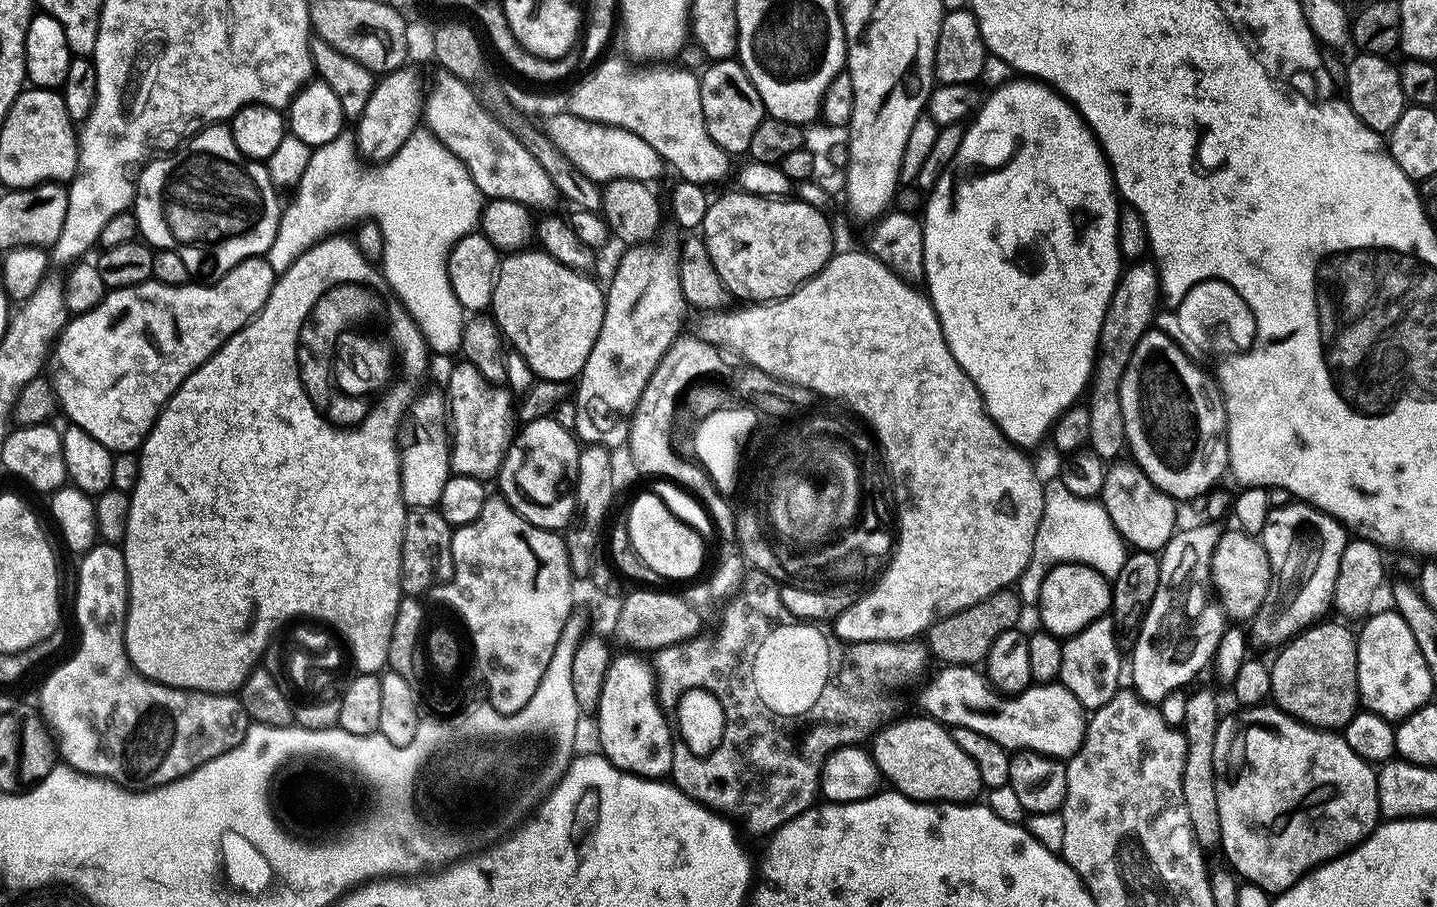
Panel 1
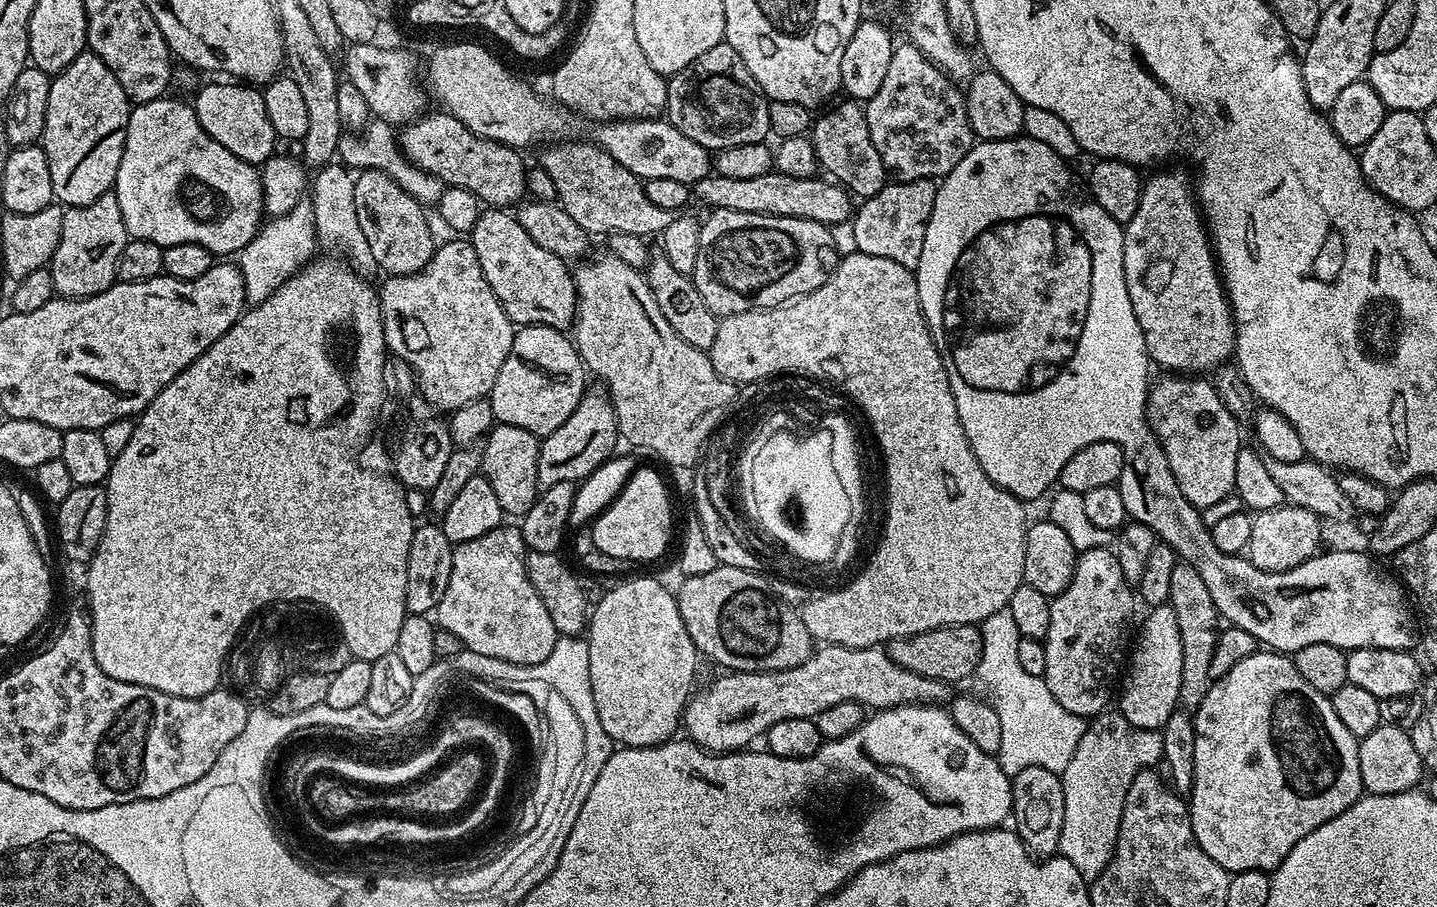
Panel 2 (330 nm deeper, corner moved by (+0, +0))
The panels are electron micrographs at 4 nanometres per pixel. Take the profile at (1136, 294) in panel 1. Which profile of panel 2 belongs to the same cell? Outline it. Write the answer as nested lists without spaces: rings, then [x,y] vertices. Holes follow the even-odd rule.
[[[1156,172],[1149,180],[1147,177],[1140,189],[1138,210],[1134,210],[1134,218],[1123,225],[1123,230],[1126,290],[1130,294],[1130,306],[1134,306],[1134,318],[1142,326],[1151,363],[1178,374],[1208,374],[1204,372],[1219,369],[1222,360],[1227,356],[1229,359],[1236,351],[1236,321],[1232,319],[1232,305],[1228,302],[1190,176],[1188,180],[1184,172]]]

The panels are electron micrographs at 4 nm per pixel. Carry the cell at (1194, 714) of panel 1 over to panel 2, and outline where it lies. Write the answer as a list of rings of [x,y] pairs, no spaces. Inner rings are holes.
[[[1178,562],[1170,578],[1169,605],[1178,620],[1182,644],[1182,674],[1179,703],[1188,710],[1197,709],[1211,684],[1210,661],[1220,633],[1220,615],[1210,597],[1210,590],[1200,575],[1186,562]]]

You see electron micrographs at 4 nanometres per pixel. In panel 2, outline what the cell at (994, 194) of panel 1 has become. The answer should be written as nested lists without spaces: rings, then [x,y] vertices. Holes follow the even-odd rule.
[[[1019,134],[1008,140],[983,140],[973,143],[972,148],[950,170],[948,175],[939,181],[934,198],[934,210],[930,214],[930,222],[926,226],[926,242],[922,242],[922,258],[914,270],[918,286],[918,302],[920,313],[928,323],[928,333],[936,344],[938,354],[944,363],[944,369],[950,382],[950,390],[954,394],[954,402],[958,406],[958,418],[964,427],[966,438],[978,458],[985,474],[992,479],[993,484],[1004,488],[1012,496],[1017,496],[1021,502],[1036,500],[1044,491],[1047,493],[1059,481],[1062,466],[1070,462],[1073,454],[1078,454],[1082,446],[1090,446],[1090,442],[1114,442],[1125,450],[1136,448],[1136,480],[1121,479],[1118,487],[1122,494],[1122,502],[1126,502],[1129,517],[1135,523],[1150,526],[1163,543],[1176,551],[1181,561],[1187,562],[1201,576],[1219,615],[1229,625],[1254,634],[1261,645],[1281,654],[1294,654],[1302,650],[1302,646],[1314,646],[1314,642],[1326,642],[1330,646],[1338,646],[1345,650],[1353,648],[1402,648],[1411,649],[1412,643],[1417,643],[1418,632],[1412,629],[1412,616],[1408,613],[1408,604],[1404,601],[1405,593],[1395,579],[1387,580],[1367,559],[1365,553],[1340,552],[1337,550],[1321,551],[1311,556],[1306,562],[1294,566],[1285,572],[1263,572],[1254,566],[1251,560],[1243,555],[1227,556],[1218,546],[1214,546],[1211,531],[1200,520],[1201,509],[1195,508],[1182,494],[1178,482],[1174,478],[1174,470],[1170,470],[1170,462],[1166,462],[1164,447],[1158,442],[1148,425],[1148,393],[1150,379],[1150,357],[1146,350],[1146,342],[1142,338],[1142,326],[1138,326],[1138,318],[1134,318],[1134,306],[1130,306],[1130,294],[1126,290],[1126,274],[1124,273],[1124,230],[1121,224],[1114,222],[1102,206],[1092,199],[1087,187],[1076,181],[1069,165],[1046,142],[1038,142],[1034,138]],[[1060,228],[1064,231],[1064,240],[1059,236]],[[1051,484],[1053,484],[1051,486]],[[1049,487],[1049,488],[1048,488]],[[1048,488],[1048,489],[1047,489]],[[1324,552],[1324,553],[1323,553]],[[1396,584],[1397,585],[1396,585]],[[1401,592],[1401,593],[1400,593]],[[1404,595],[1404,596],[1403,596]]]

